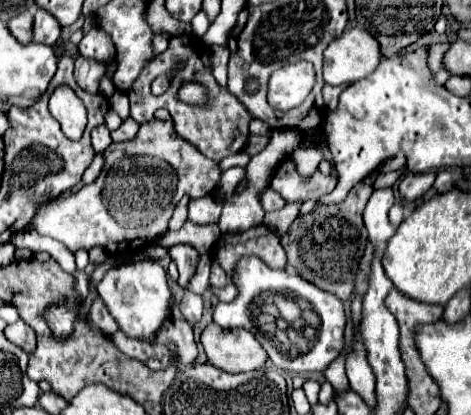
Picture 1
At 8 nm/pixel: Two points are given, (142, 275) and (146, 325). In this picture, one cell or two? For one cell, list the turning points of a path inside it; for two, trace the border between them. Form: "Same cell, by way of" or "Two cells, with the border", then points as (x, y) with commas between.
Same cell, by way of (141, 292)

